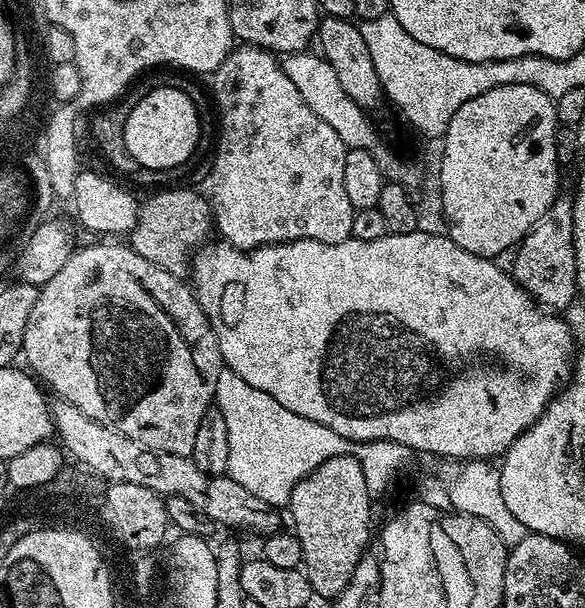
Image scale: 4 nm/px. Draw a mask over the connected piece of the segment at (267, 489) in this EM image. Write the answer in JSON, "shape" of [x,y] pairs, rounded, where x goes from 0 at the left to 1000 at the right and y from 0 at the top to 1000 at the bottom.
{"shape":[[[390,607],[374,613],[366,658],[388,692],[388,725],[395,725],[388,781],[465,836],[485,836],[497,817],[497,804],[504,804],[509,791],[523,788],[566,752],[598,748],[614,757],[621,765],[621,785],[627,785],[627,804],[638,817],[663,804],[665,793],[703,753],[699,737],[680,729],[660,722],[609,729],[573,712],[573,706],[559,706],[559,699],[545,699],[545,692],[511,686],[511,679],[484,673],[470,653],[450,646],[450,640],[436,640],[436,633],[422,633],[415,620]]]}

